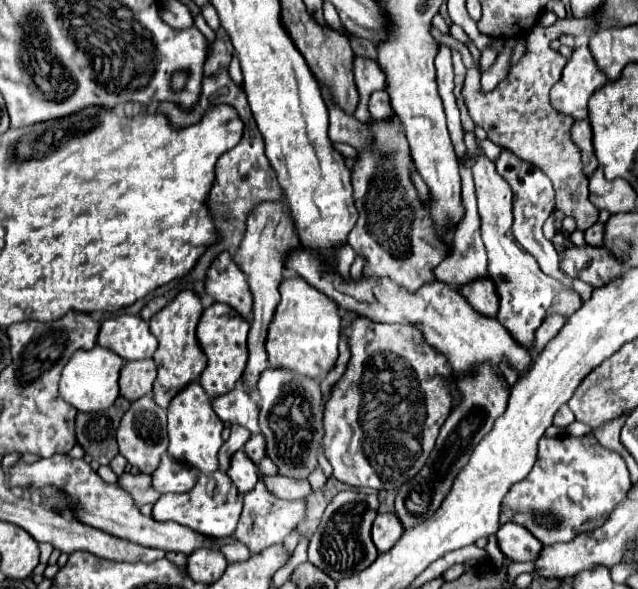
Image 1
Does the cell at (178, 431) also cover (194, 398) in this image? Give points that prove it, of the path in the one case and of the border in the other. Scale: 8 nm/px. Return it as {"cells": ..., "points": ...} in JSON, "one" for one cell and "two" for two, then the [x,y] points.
{"cells":"one","points":[[179,430]]}

